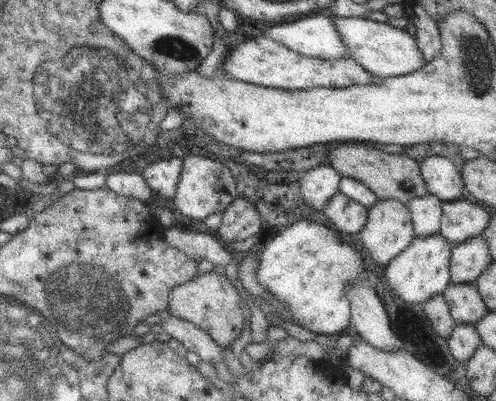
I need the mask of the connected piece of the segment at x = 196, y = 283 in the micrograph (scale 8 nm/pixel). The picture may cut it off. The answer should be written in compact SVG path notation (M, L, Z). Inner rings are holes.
M212 271L196 275L194 278L173 289L170 303L168 303L168 312L174 317L194 323L200 329L207 331L220 347L227 349L231 347L235 339L240 337L246 326L244 304L243 306L240 304L245 301L224 274Z

